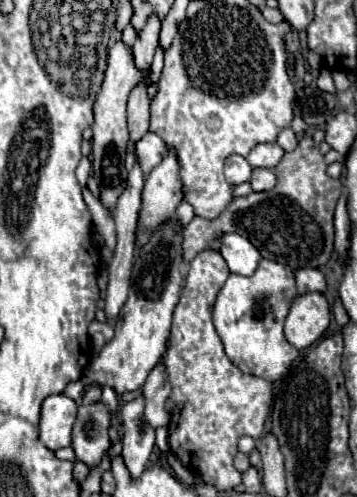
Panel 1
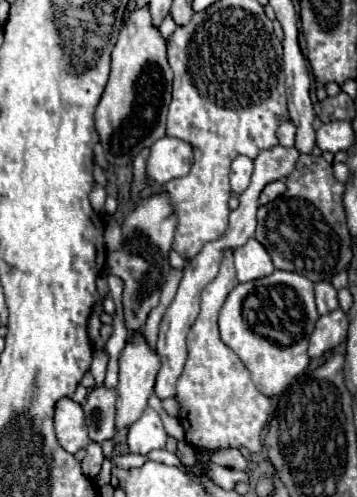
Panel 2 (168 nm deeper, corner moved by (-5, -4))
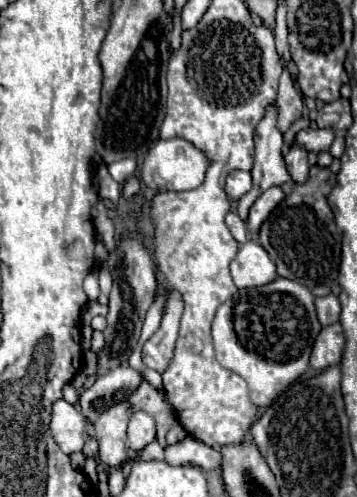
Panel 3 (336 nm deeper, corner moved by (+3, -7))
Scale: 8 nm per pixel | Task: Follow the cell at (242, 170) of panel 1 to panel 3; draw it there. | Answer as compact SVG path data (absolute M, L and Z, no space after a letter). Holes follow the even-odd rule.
M230 171L228 177L226 177L226 193L232 197L232 199L240 199L244 193L248 193L252 189L252 177L248 171Z

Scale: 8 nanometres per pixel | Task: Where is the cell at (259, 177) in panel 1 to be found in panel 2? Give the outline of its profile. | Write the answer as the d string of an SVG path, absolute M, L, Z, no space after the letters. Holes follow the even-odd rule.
M278 180L278 182L270 182L270 184L262 190L262 194L260 194L260 206L264 206L264 204L276 200L284 190L286 190L286 184L284 184L282 180Z

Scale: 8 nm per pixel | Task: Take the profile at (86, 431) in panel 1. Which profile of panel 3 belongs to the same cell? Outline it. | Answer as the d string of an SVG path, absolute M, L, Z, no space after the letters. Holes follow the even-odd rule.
M128 365L100 375L92 387L80 393L80 409L84 419L88 423L96 423L98 415L126 399L140 385L140 379L140 373Z

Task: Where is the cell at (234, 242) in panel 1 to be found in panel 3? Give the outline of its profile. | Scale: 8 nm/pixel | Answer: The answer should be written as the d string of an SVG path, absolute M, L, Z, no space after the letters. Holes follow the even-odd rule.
M250 239L244 245L240 245L236 259L230 263L230 273L236 283L236 287L260 287L264 283L270 283L276 279L276 265L260 247L258 241Z

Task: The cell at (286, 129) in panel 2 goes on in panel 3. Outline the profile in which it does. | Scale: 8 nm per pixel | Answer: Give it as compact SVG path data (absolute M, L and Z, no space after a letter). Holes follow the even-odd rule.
M280 57L280 65L282 65L282 75L280 75L280 91L278 91L278 99L276 99L276 109L278 109L278 131L286 133L290 129L290 125L302 117L304 111L304 101L302 95L298 95L294 83L292 83L292 75L288 71L288 63Z

